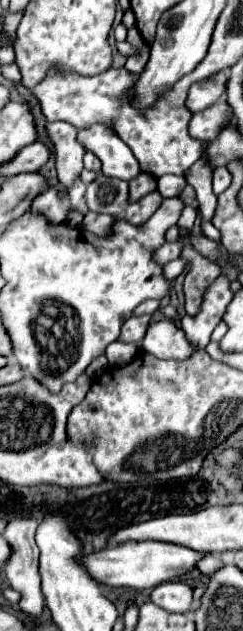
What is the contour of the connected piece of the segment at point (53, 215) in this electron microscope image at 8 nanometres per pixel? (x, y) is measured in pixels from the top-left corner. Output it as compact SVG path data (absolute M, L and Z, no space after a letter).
M59 185L55 187L49 187L45 193L41 193L33 205L31 205L31 211L35 215L43 215L47 217L47 223L63 223L65 221L65 215L67 215L67 209L59 209L59 197L57 197L57 191L59 191Z

